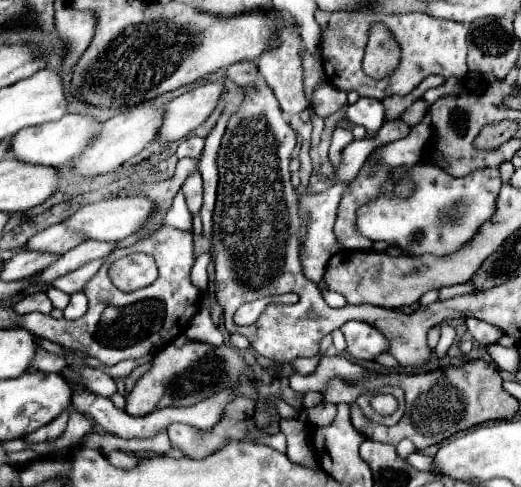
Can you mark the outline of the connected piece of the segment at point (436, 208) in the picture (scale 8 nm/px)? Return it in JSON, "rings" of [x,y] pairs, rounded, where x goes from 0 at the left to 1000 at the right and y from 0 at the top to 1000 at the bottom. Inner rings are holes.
{"rings":[[[821,333],[798,337],[791,349],[783,349],[787,366],[798,378],[798,390],[787,407],[768,411],[760,402],[741,402],[741,386],[737,398],[729,407],[722,407],[718,415],[699,419],[687,431],[687,472],[722,497],[745,497],[756,509],[787,522],[787,526],[814,526],[814,522],[829,522],[829,526],[864,526],[871,517],[879,517],[894,497],[902,497],[914,476],[921,472],[921,464],[929,456],[937,456],[948,444],[952,431],[952,407],[964,382],[960,370],[960,349],[956,345],[925,345],[925,349],[910,349],[898,361],[887,366],[868,366],[860,357],[852,357],[852,349],[845,349],[841,341],[829,341]]]}

